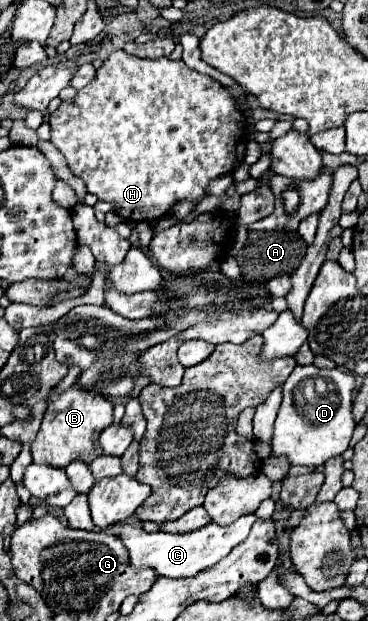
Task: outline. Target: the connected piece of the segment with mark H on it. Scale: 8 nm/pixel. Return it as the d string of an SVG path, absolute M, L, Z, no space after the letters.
M124 50L112 52L110 58L98 68L96 80L90 82L86 88L82 88L74 100L70 100L64 106L60 106L50 116L48 124L52 128L52 144L66 156L70 170L86 182L90 194L96 194L98 200L110 202L114 206L114 210L124 220L128 220L128 222L152 222L152 220L162 218L166 212L172 210L174 204L178 204L182 200L202 200L202 198L206 198L206 186L208 186L208 182L212 178L222 176L222 174L234 172L244 162L246 144L248 144L248 126L246 126L246 120L244 120L242 112L236 108L234 100L230 98L230 90L228 88L224 88L222 84L218 84L214 78L188 68L182 60L174 62L170 58L160 58L160 60L138 58L138 56L126 54Z

